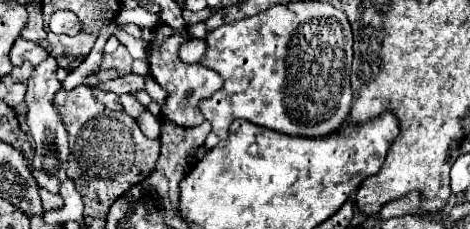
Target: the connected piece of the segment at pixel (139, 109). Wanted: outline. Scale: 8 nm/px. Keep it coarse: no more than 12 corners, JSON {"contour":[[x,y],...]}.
{"contour":[[120,95],[124,111],[130,117],[140,117],[148,111],[132,95]]}

